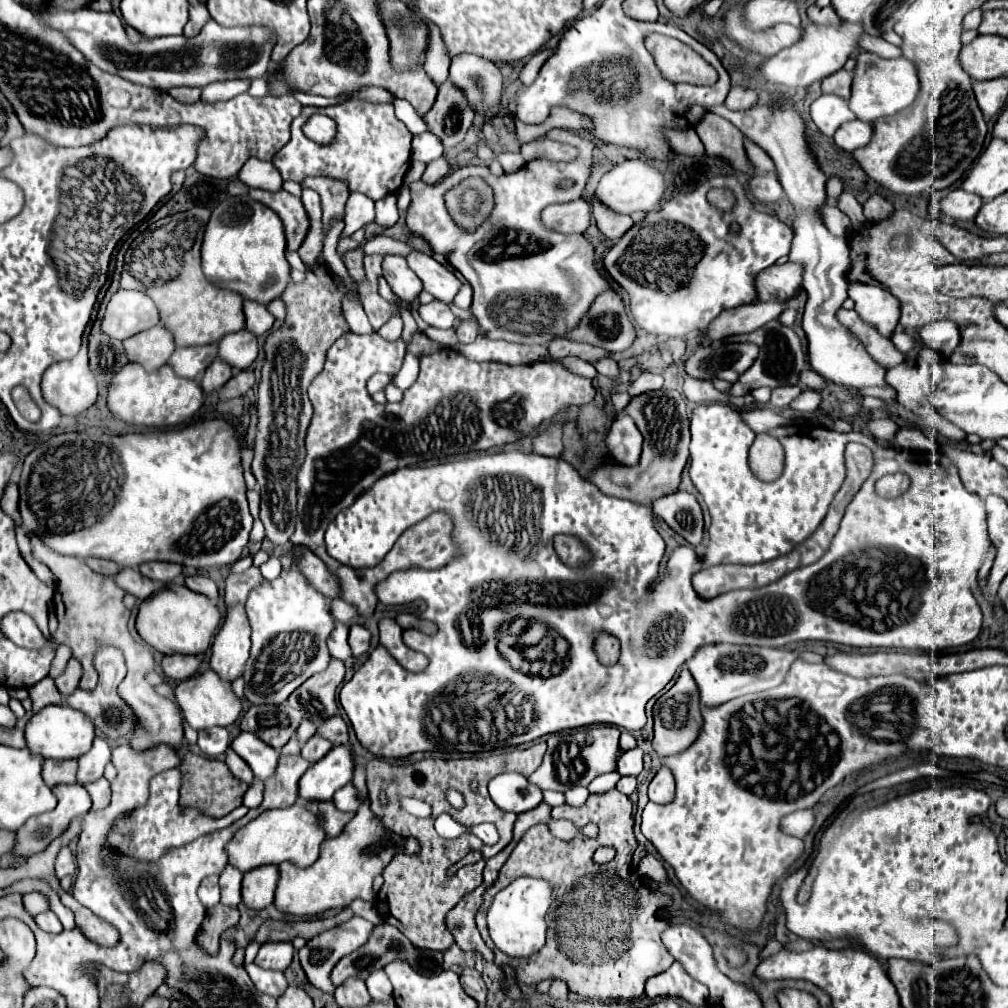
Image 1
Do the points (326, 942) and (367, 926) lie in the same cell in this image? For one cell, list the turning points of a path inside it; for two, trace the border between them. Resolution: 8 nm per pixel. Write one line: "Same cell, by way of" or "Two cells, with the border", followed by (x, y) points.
Same cell, by way of (357, 938)

